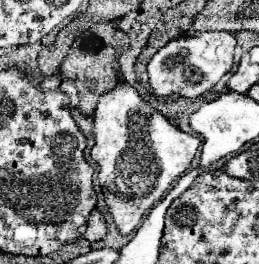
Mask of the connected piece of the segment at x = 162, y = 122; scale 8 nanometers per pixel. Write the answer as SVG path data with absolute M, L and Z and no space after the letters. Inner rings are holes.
M124 82L100 96L92 122L96 134L92 158L100 166L98 180L104 200L120 234L128 236L142 224L150 208L164 198L172 182L190 168L200 140L170 124L136 88Z

